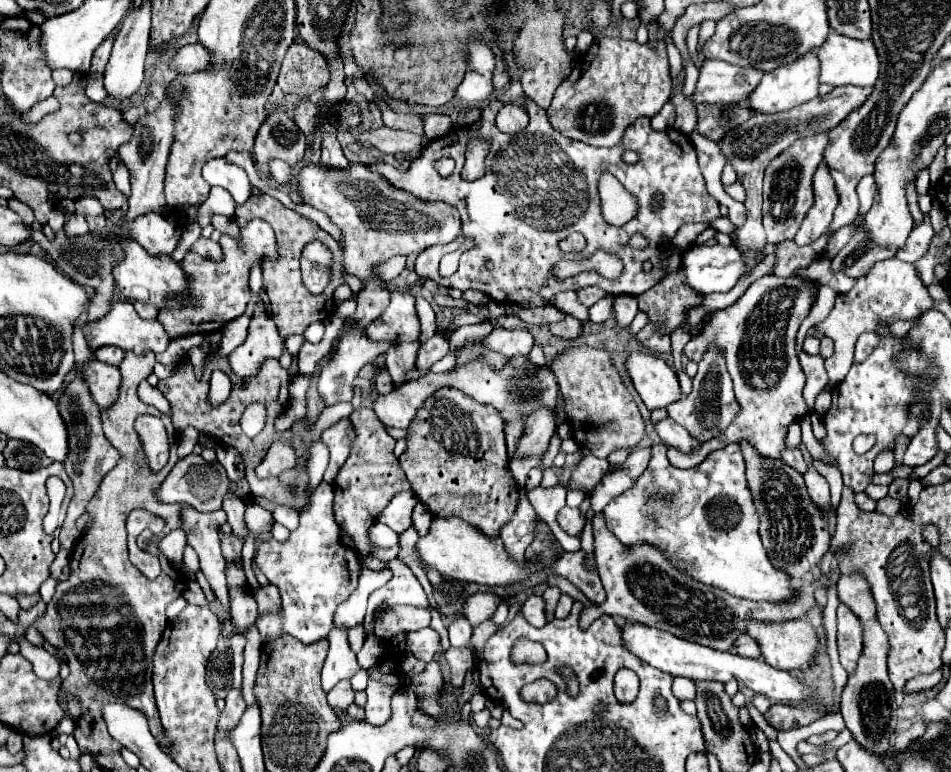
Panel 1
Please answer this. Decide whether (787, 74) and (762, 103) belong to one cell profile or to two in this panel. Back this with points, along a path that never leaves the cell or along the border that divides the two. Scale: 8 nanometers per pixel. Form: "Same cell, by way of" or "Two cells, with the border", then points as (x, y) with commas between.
Same cell, by way of (775, 90)

